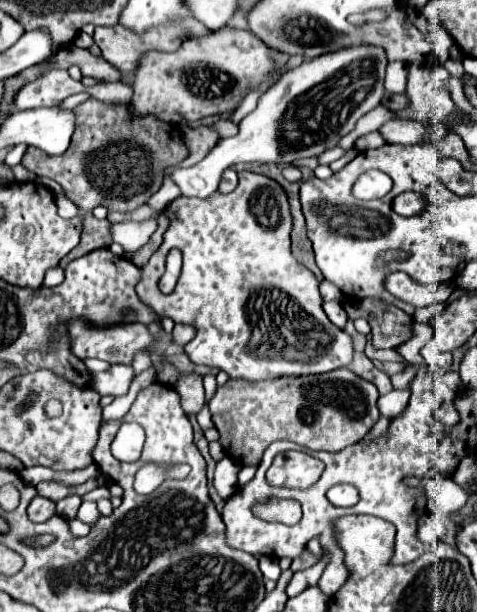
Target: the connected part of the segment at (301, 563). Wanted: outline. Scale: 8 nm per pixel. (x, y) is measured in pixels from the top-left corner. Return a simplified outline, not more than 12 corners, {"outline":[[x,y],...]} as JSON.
{"outline":[[308,550],[292,560],[290,570],[298,572],[318,562]]}

